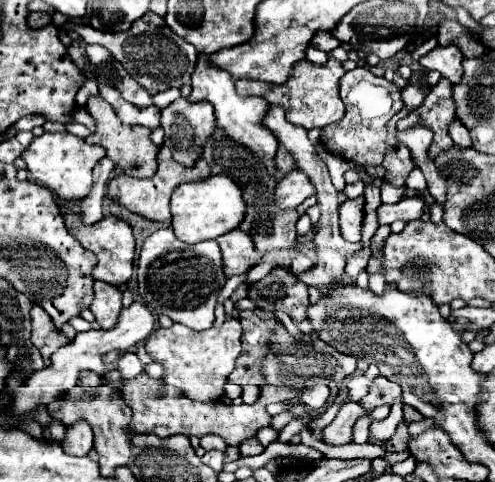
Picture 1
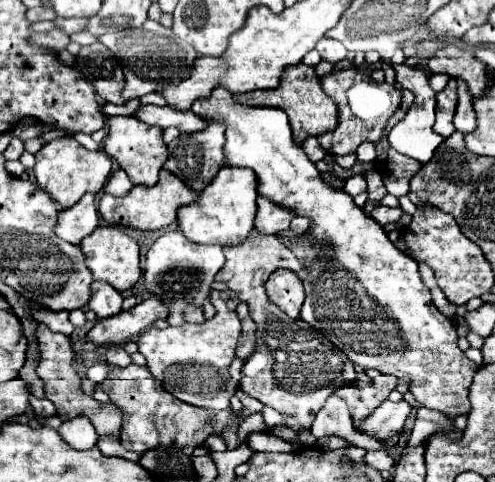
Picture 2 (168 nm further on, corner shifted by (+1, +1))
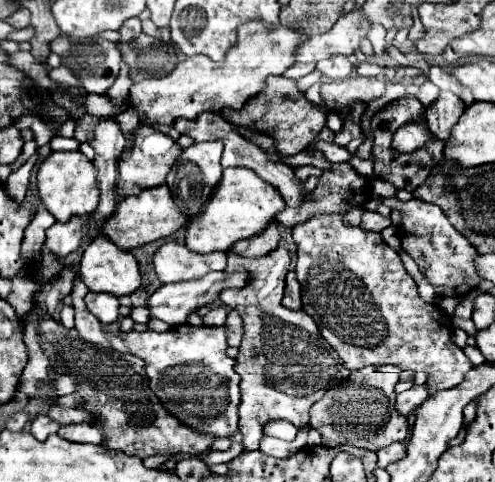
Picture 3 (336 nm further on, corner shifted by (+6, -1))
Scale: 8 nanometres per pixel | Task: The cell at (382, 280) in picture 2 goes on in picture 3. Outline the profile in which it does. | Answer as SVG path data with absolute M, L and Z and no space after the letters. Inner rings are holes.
M316 215L310 221L292 229L298 245L296 277L302 285L302 309L318 323L322 337L340 355L344 367L354 371L366 365L398 365L402 369L424 369L428 373L430 395L442 389L452 389L472 369L472 363L460 347L452 343L450 317L436 305L420 299L418 285L402 265L400 255L390 249L380 233L362 231L360 227L346 227L342 215Z

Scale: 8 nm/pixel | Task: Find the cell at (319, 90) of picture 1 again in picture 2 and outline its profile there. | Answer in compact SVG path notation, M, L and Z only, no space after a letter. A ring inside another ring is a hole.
M303 63L287 67L283 71L279 87L275 87L275 89L257 89L251 93L235 93L233 97L237 103L243 103L243 105L267 105L267 107L283 109L289 115L289 123L291 123L293 137L297 143L303 143L309 135L319 135L319 133L331 131L339 123L337 105L331 101L331 97L327 97L323 93L319 77L315 75L315 69L309 65L303 65Z

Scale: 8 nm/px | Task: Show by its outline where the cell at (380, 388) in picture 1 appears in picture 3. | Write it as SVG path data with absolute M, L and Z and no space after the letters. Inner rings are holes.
M354 371L340 385L326 391L326 395L310 409L310 427L314 427L322 437L334 443L346 443L354 447L364 447L368 451L380 451L382 447L404 441L408 435L408 419L398 415L394 387L400 381L400 371L374 371L362 373Z

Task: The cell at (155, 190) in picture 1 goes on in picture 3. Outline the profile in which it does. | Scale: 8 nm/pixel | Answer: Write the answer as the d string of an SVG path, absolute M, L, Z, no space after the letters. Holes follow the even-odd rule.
M162 185L162 187L152 187L148 191L142 191L140 195L126 197L124 201L120 201L116 213L104 225L104 235L110 241L114 241L120 249L130 251L134 247L170 237L172 233L176 233L186 223L188 223L188 217L178 211L178 207L172 201L172 195L170 195L168 187Z

